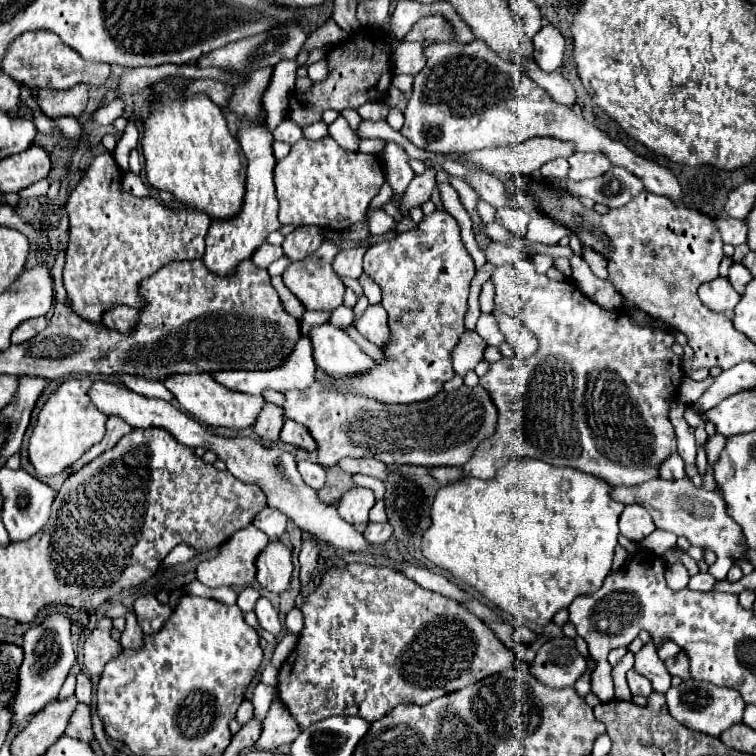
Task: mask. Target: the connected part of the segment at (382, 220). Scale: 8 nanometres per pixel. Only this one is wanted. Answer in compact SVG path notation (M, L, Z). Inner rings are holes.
M377 209L373 211L371 219L369 219L369 229L371 229L371 235L387 235L391 231L395 231L395 221L383 211L383 209Z

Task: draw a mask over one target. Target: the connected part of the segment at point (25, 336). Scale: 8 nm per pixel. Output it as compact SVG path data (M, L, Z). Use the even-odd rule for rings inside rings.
M37 317L37 319L33 319L33 321L25 321L25 323L21 323L15 331L13 331L13 335L11 335L11 343L25 343L25 341L29 341L29 339L33 339L37 333L41 333L43 329L47 327L47 319L45 317Z

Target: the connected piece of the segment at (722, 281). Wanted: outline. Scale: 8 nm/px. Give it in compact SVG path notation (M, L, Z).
M717 277L709 283L703 283L699 287L699 297L705 307L709 307L711 311L717 311L717 313L733 311L735 305L739 303L739 295L737 295L737 291L731 289L727 277Z

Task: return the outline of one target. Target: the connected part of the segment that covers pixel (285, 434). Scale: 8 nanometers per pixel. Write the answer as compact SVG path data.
M285 419L283 431L281 431L281 441L287 443L287 445L295 445L295 447L307 449L307 451L315 451L317 449L317 443L309 435L309 431L303 425L297 425L295 421L289 421L289 419Z

